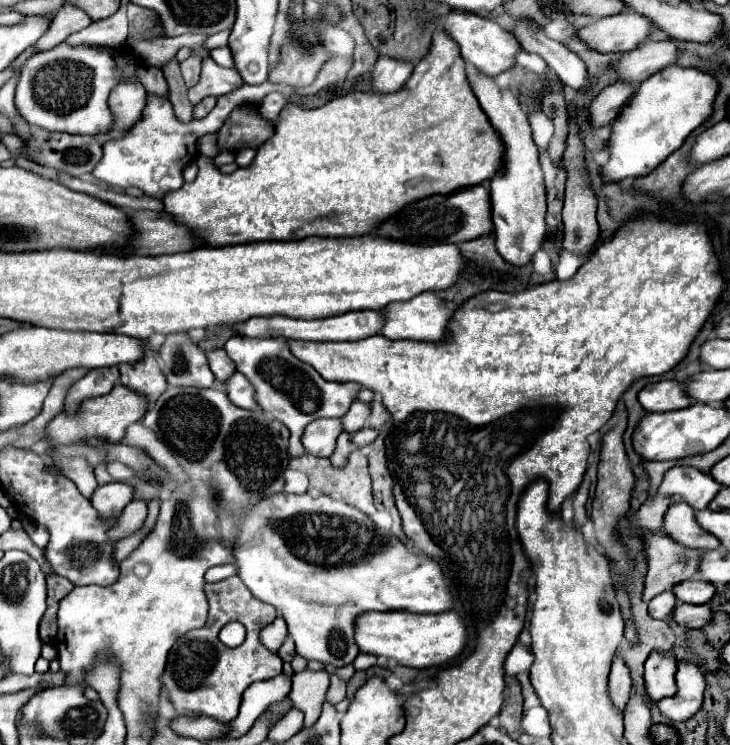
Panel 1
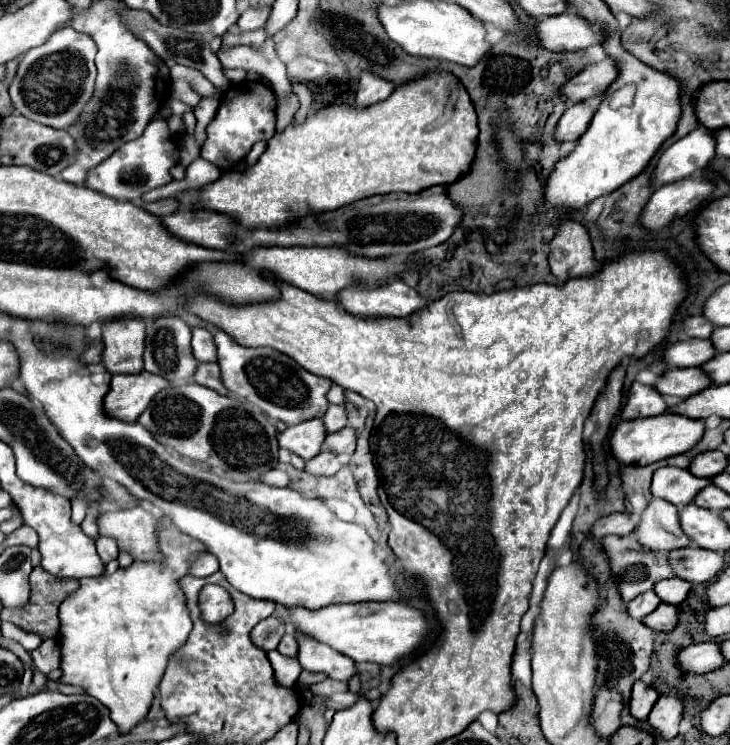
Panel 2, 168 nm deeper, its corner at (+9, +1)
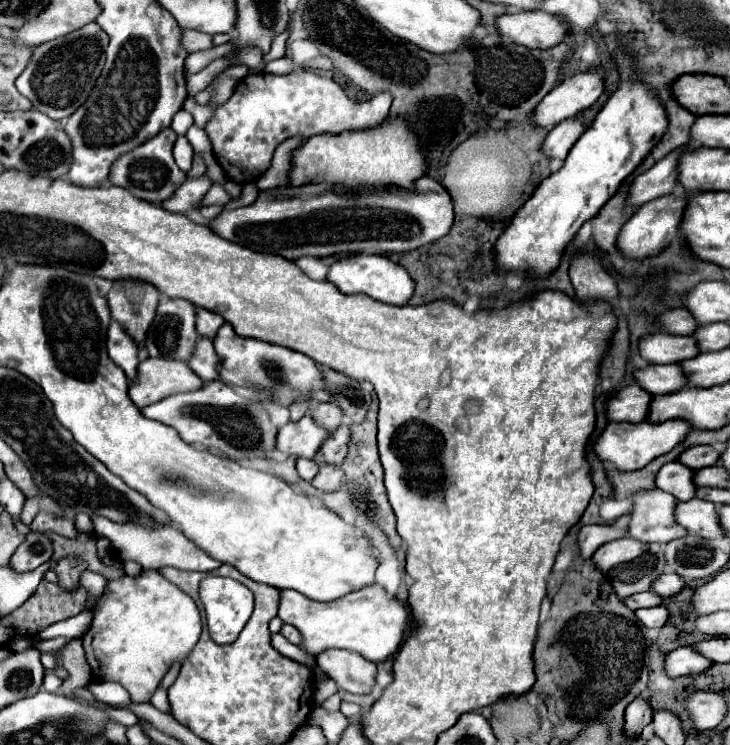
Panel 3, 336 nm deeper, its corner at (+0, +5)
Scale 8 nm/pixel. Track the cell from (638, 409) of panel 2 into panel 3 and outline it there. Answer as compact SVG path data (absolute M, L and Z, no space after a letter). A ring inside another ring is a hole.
M638 384L626 386L606 400L606 416L610 422L642 422L648 414L652 396Z

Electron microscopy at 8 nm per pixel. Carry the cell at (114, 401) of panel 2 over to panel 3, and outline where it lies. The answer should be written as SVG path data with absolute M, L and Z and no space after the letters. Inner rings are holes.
M146 358L138 366L138 378L130 382L130 398L138 408L154 404L178 392L200 390L204 380L182 360Z

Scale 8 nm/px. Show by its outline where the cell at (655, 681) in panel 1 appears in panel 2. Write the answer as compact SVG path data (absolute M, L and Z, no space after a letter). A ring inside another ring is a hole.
M637 680L633 684L633 696L631 696L631 702L629 702L629 708L631 708L631 714L637 718L637 720L645 720L653 708L653 704L657 702L659 694L655 692L653 686L645 684L643 680Z

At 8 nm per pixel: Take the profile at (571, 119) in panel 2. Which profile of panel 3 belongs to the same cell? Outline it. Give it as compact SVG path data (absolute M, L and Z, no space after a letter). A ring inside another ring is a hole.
M570 118L568 122L564 120L548 132L542 152L550 158L564 160L568 156L570 148L574 146L574 142L582 136L582 132L584 132L584 126L578 118Z

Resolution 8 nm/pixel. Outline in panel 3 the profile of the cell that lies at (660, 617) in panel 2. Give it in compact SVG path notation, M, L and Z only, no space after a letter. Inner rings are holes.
M656 606L656 608L642 608L634 612L636 618L646 626L646 628L660 628L666 624L668 620L668 610L664 606Z

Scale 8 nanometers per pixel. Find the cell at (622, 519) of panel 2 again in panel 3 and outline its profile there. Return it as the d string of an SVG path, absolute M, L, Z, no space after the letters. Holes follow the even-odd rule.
M592 524L592 526L582 526L580 528L580 534L578 534L578 548L580 548L580 556L584 560L588 560L602 544L610 542L610 540L616 540L616 538L622 538L626 536L626 528L618 530L614 526L608 526L608 524Z

